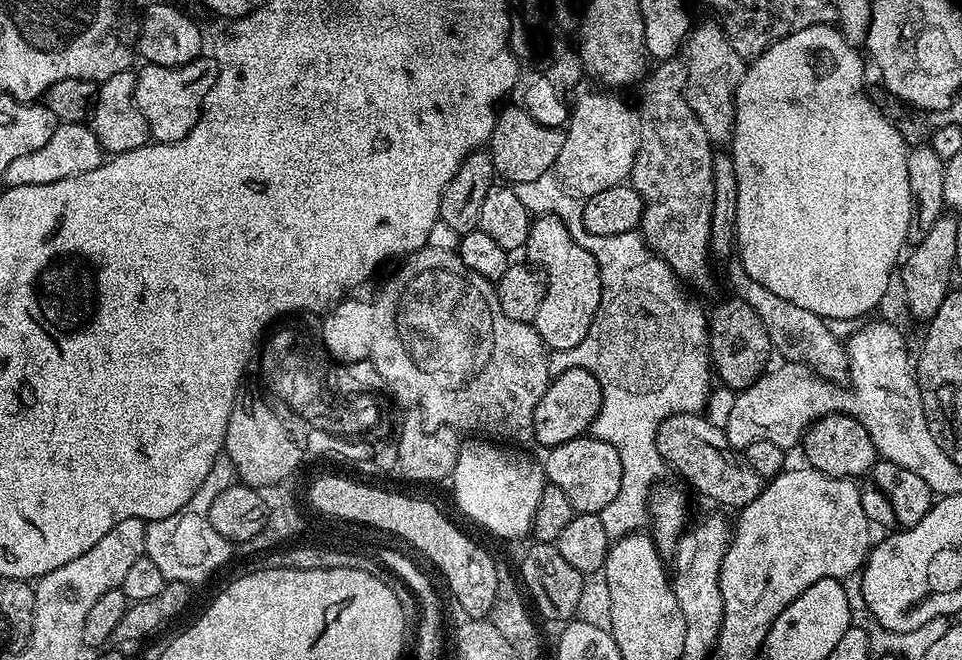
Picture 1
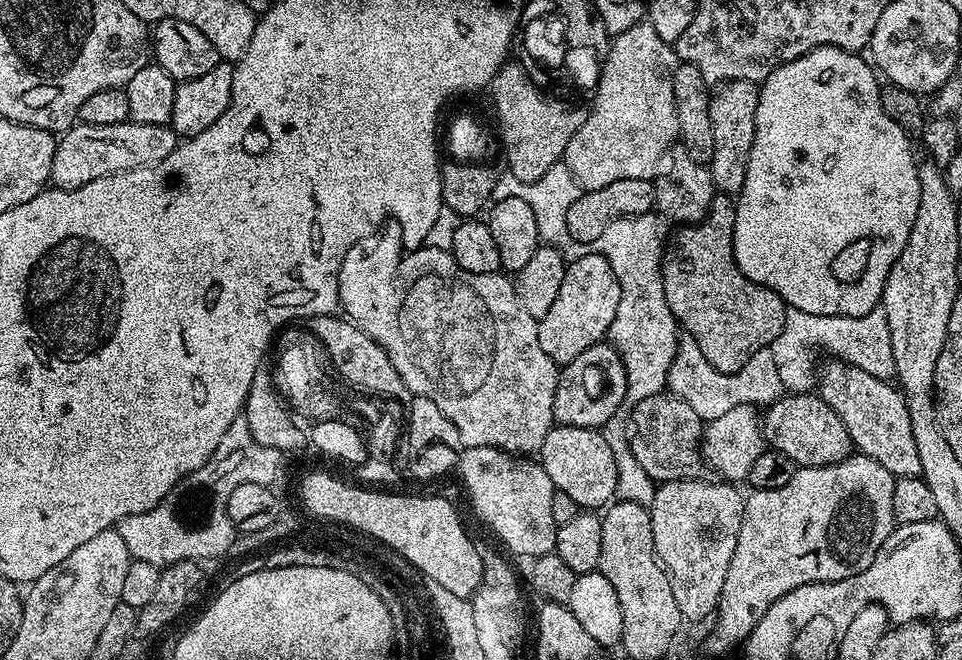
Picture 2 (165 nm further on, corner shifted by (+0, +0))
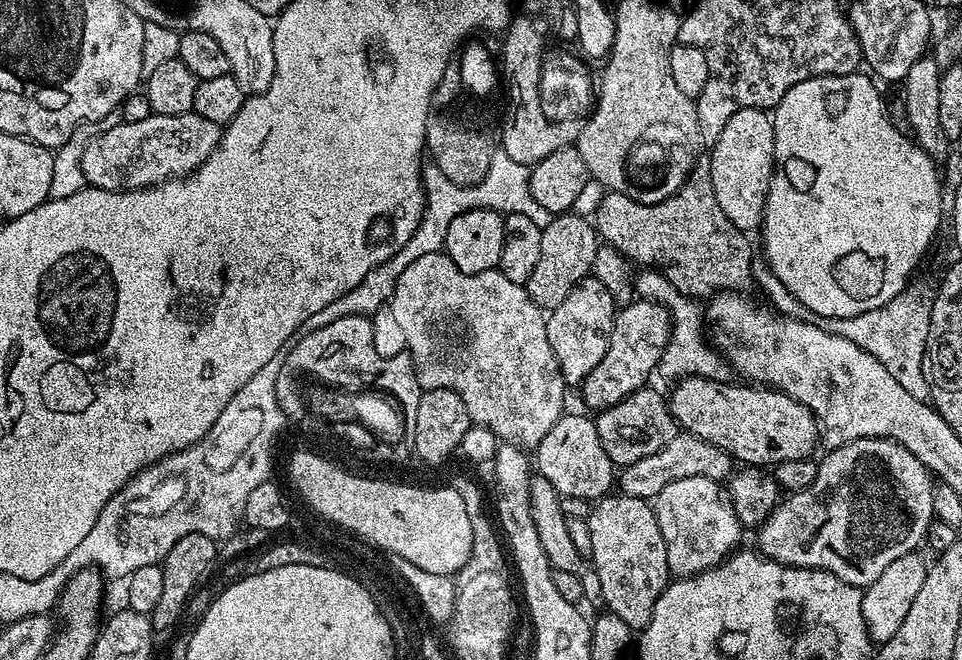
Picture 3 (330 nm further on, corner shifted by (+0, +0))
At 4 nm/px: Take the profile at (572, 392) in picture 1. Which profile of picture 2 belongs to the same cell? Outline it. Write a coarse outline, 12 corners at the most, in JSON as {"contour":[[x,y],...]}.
{"contour":[[607,342],[560,368],[554,421],[603,429],[626,404]]}

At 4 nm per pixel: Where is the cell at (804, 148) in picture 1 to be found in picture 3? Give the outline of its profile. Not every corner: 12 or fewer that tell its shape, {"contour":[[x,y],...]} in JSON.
{"contour":[[871,75],[771,113],[764,249],[813,317],[886,306],[946,192]]}

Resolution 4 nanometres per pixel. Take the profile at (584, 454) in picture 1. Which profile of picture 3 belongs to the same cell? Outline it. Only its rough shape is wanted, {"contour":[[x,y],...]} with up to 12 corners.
{"contour":[[562,414],[534,468],[557,496],[604,499],[614,465],[595,419]]}

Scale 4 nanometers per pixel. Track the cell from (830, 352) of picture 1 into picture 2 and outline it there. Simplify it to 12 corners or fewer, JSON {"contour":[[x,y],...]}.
{"contour":[[838,359],[818,394],[853,447],[920,476],[903,393]]}

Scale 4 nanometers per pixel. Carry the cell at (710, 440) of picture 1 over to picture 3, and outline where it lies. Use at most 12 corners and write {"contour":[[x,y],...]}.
{"contour":[[639,388],[595,417],[623,466],[662,450],[678,425],[669,401]]}

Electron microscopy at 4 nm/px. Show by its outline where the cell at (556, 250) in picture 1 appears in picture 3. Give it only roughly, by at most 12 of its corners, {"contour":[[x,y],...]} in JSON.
{"contour":[[585,278],[547,313],[568,386],[602,362],[617,301]]}

